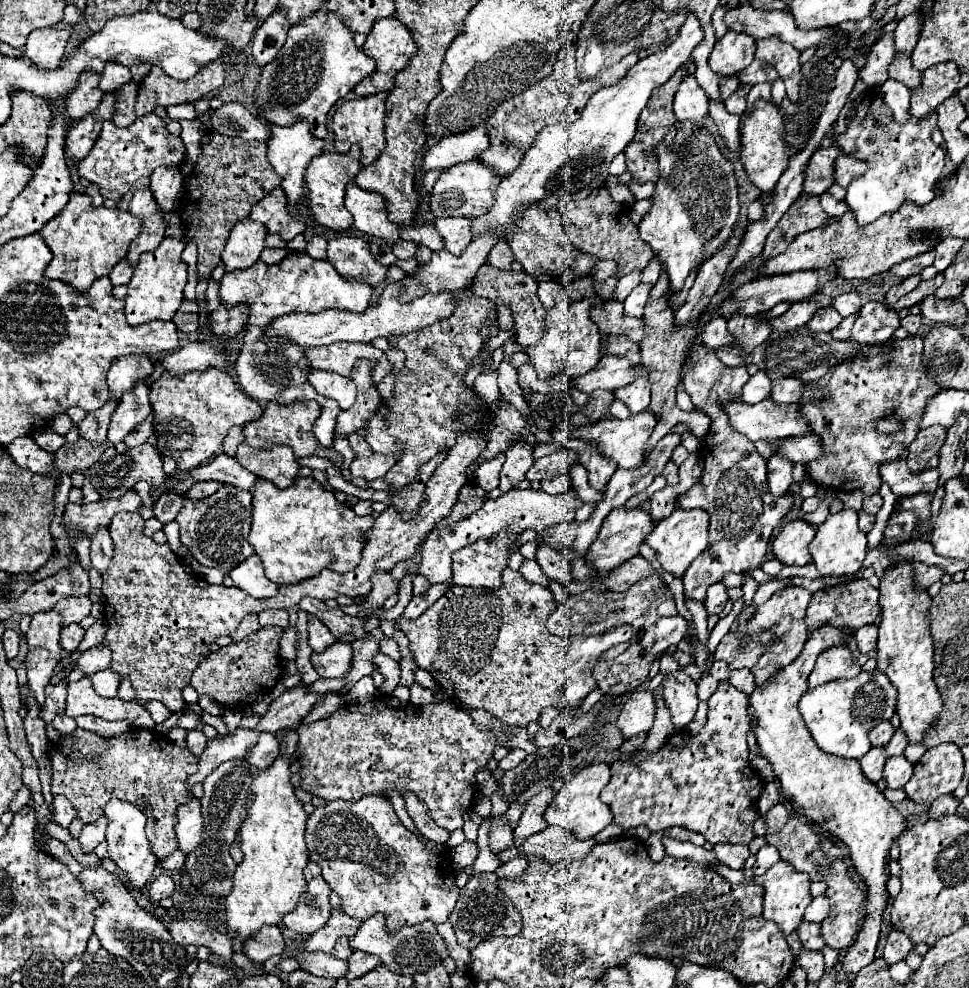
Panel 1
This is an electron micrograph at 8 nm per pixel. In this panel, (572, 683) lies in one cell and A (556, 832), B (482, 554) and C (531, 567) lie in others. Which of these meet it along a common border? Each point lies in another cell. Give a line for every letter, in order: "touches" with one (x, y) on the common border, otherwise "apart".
A: apart
B: touches (501, 579)
C: touches (529, 581)

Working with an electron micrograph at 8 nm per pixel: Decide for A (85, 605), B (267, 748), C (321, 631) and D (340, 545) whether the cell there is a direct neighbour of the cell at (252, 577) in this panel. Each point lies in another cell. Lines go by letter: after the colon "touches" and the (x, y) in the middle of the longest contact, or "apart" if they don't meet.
A: apart
B: apart
C: apart
D: touches (264, 570)

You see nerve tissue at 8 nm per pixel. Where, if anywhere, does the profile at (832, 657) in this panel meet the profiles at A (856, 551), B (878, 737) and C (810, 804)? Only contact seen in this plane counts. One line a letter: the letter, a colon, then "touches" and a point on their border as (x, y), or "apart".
A: apart
B: apart
C: touches (817, 658)

